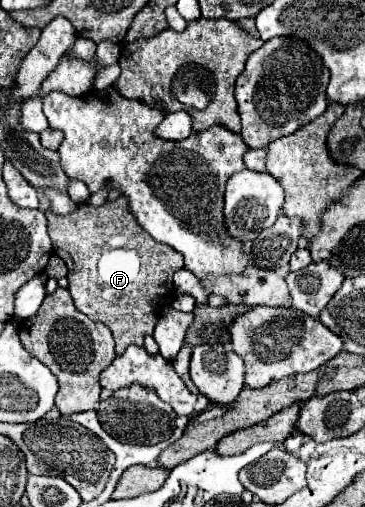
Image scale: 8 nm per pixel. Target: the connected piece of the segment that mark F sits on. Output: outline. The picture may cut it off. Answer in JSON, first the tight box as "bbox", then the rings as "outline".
{"bbox":[45,196,183,354],"outline":[[[125,196],[115,198],[113,202],[107,200],[103,206],[91,206],[91,204],[79,204],[77,210],[57,216],[51,208],[45,212],[49,220],[49,236],[53,240],[53,252],[67,264],[69,268],[69,292],[73,296],[73,302],[77,310],[81,310],[85,316],[89,316],[93,322],[103,322],[109,326],[117,354],[121,354],[127,346],[143,346],[145,336],[153,334],[153,328],[159,320],[159,306],[157,302],[163,296],[173,296],[173,274],[183,268],[183,256],[173,250],[171,246],[165,246],[157,240],[153,240],[139,224],[133,212],[129,212],[129,204]]]}

